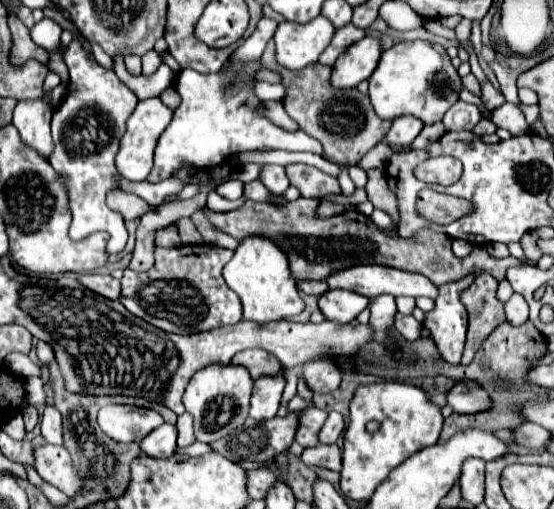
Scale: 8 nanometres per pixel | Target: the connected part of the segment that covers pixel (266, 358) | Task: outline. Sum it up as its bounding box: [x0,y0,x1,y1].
[231,349,283,379]

